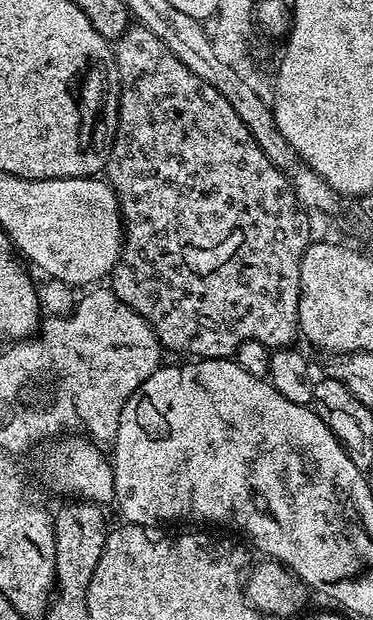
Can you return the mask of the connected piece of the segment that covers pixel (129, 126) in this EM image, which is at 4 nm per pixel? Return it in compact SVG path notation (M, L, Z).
M135 23L128 27L118 41L114 42L115 65L119 68L119 122L115 128L115 139L111 143L111 154L107 157L105 180L119 200L119 211L123 215L125 240L119 261L109 278L111 292L121 299L141 319L149 323L149 327L157 335L159 344L164 350L175 353L188 353L191 359L206 359L208 357L234 358L235 353L246 341L265 343L268 349L274 351L292 344L299 332L299 284L301 283L301 259L307 246L313 240L311 221L295 198L290 183L277 166L269 163L265 151L253 139L249 127L241 123L241 115L229 107L229 99L221 95L221 91L205 83L185 63L181 63L149 31L145 26Z

